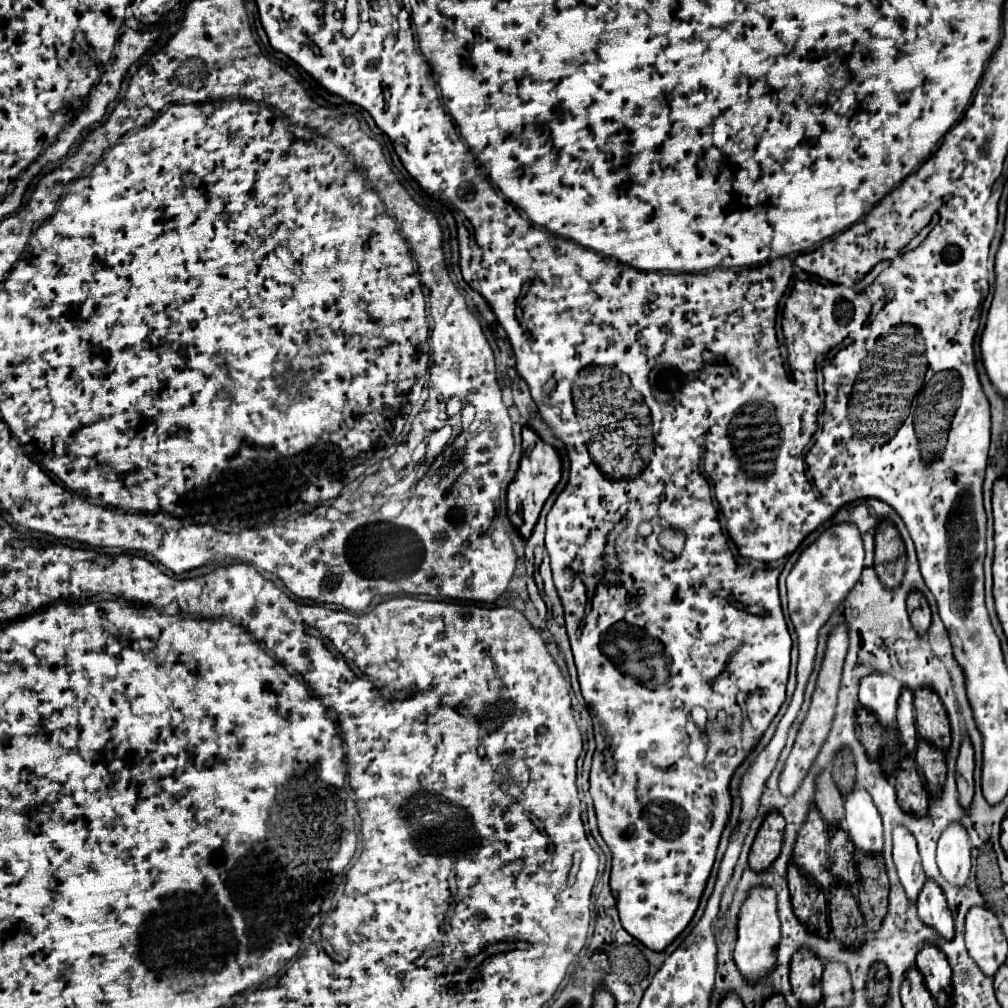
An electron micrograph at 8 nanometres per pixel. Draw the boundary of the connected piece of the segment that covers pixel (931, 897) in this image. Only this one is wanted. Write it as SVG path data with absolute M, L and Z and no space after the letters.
M927 880L917 896L917 910L925 924L933 926L945 940L953 938L953 916L947 906L945 894L937 882Z

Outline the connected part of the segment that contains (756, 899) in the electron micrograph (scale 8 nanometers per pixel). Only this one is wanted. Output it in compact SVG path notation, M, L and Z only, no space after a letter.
M753 886L741 906L737 920L737 946L735 946L735 962L737 968L747 976L747 980L755 982L773 970L775 950L779 944L779 916L777 916L777 894L771 886Z

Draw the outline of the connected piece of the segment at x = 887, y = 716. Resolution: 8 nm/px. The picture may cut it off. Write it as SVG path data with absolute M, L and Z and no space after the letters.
M869 674L861 678L859 702L879 718L883 726L895 724L897 698L901 694L901 684L891 678L891 674Z

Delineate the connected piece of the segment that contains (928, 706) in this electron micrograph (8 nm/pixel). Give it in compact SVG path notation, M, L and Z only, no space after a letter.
M915 690L913 692L915 710L917 710L917 732L923 740L935 744L939 750L947 752L951 744L951 730L943 702L933 690Z

